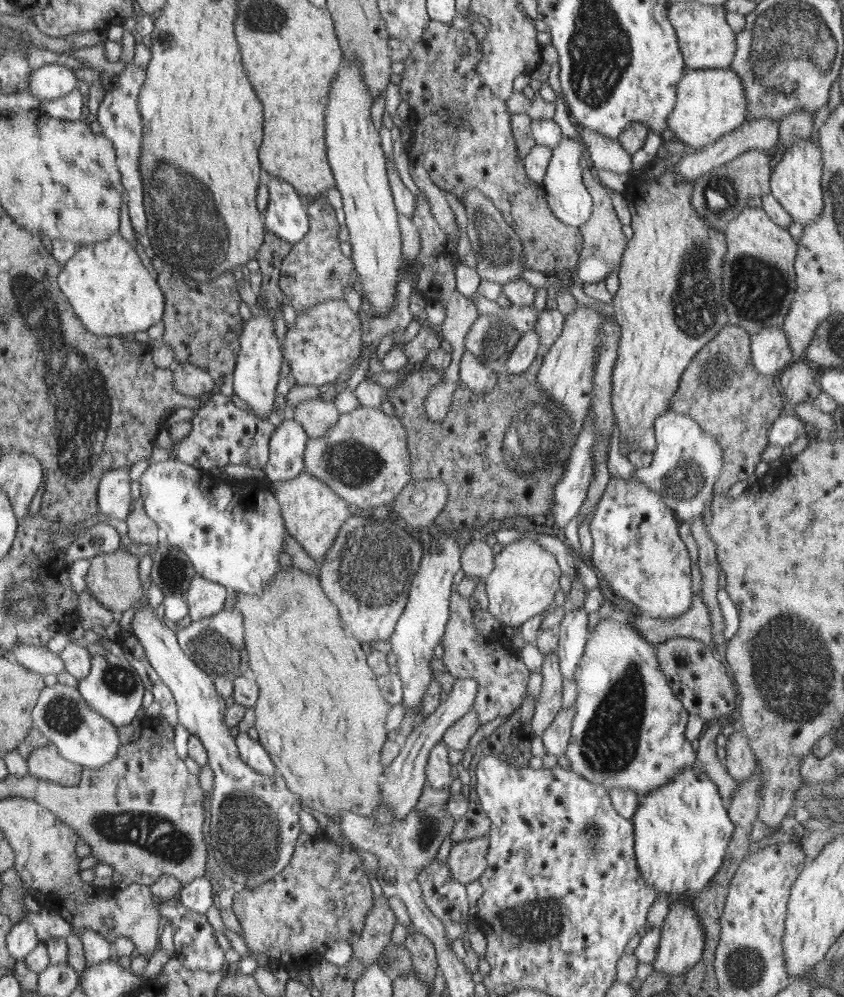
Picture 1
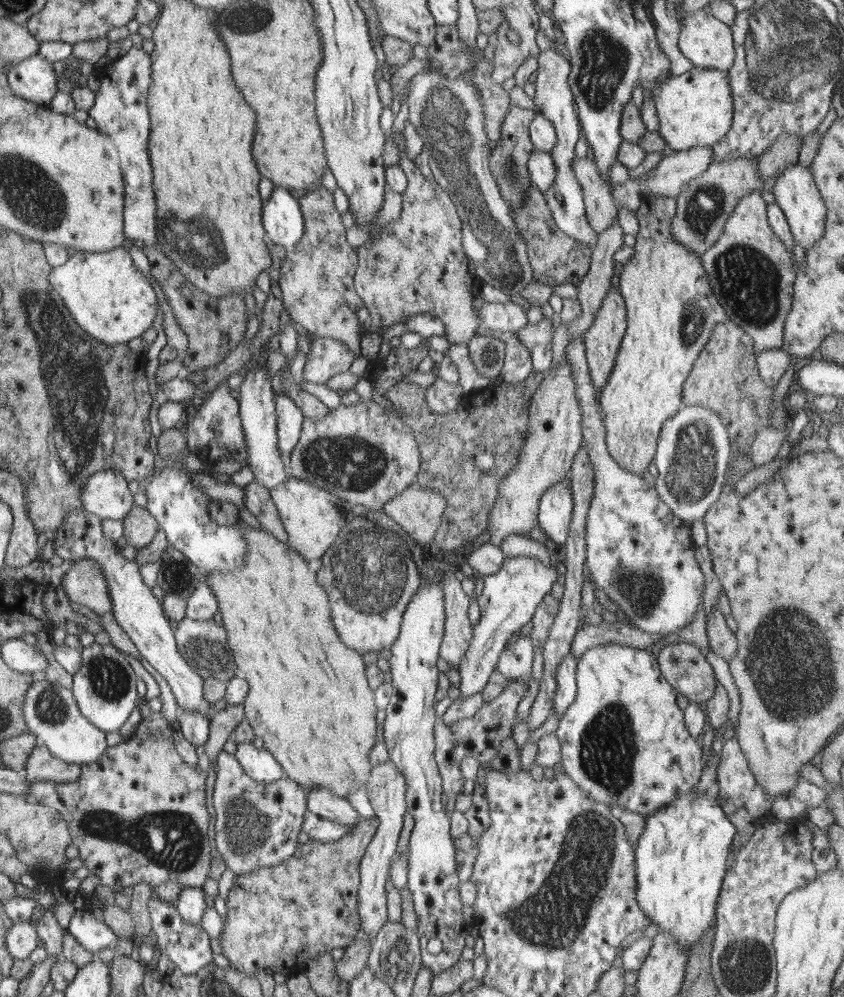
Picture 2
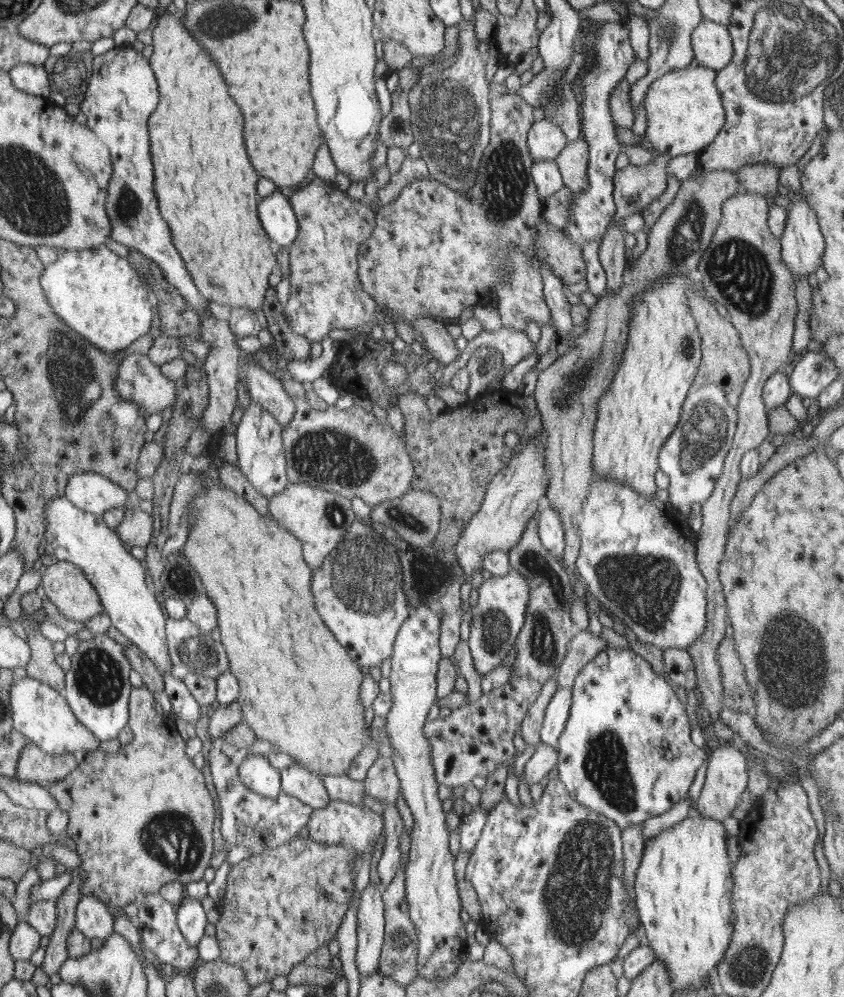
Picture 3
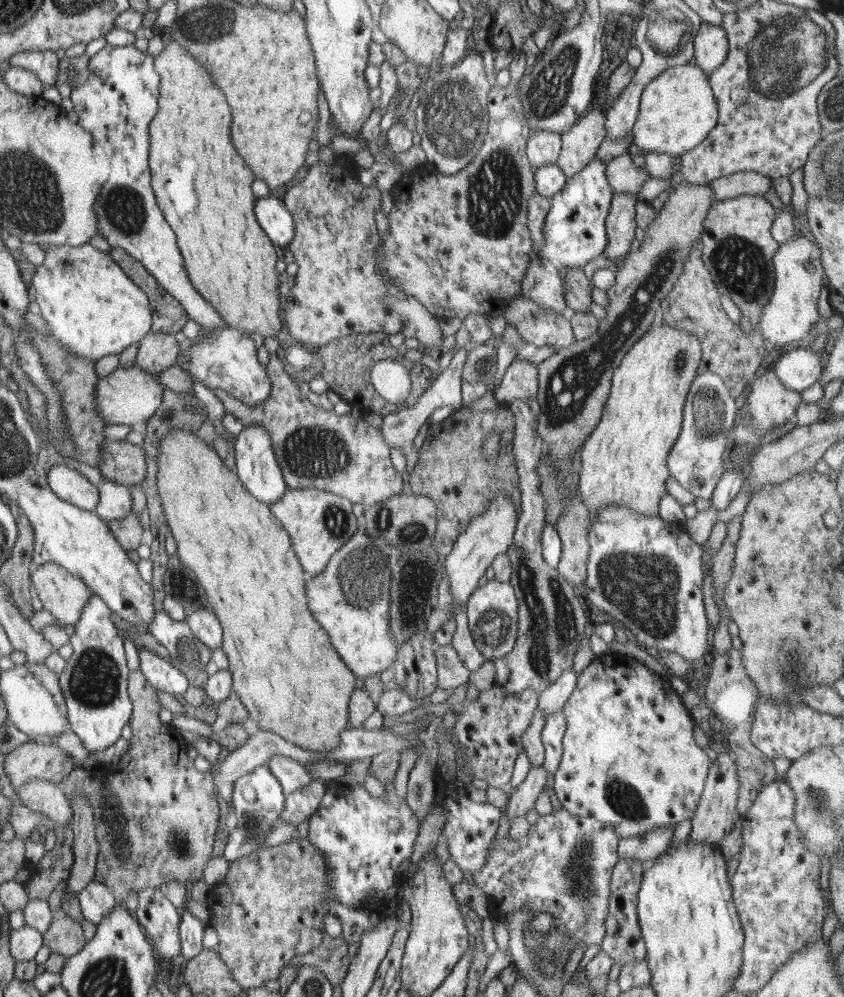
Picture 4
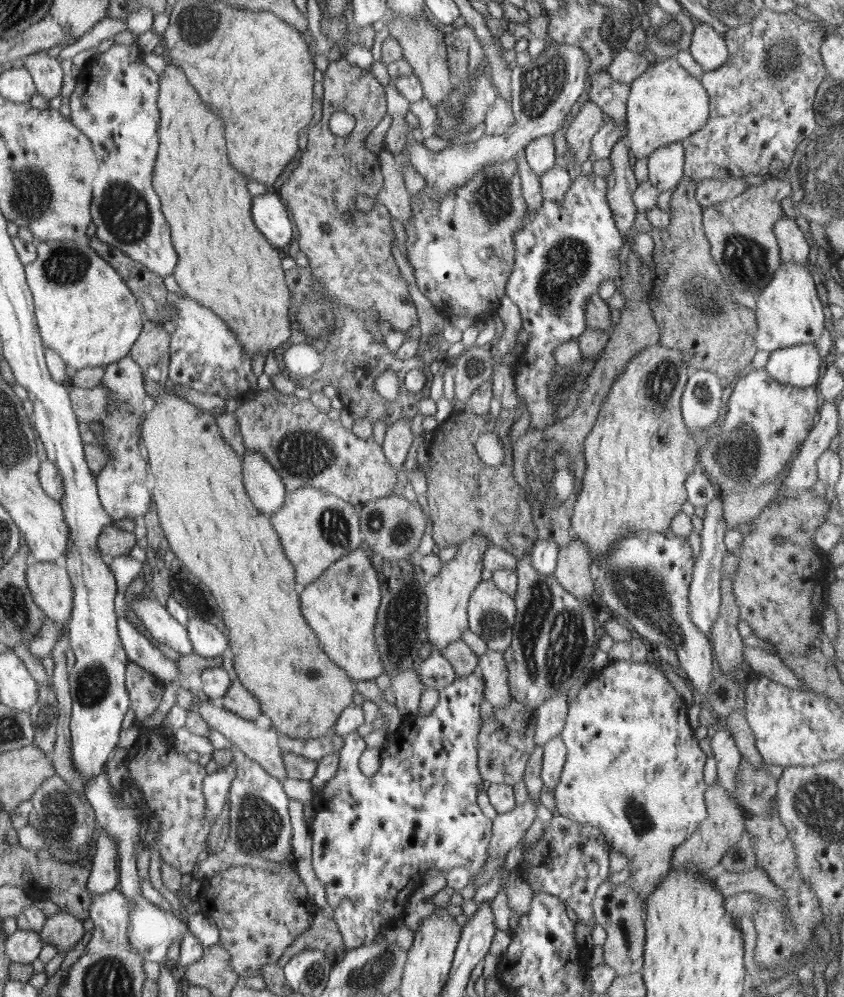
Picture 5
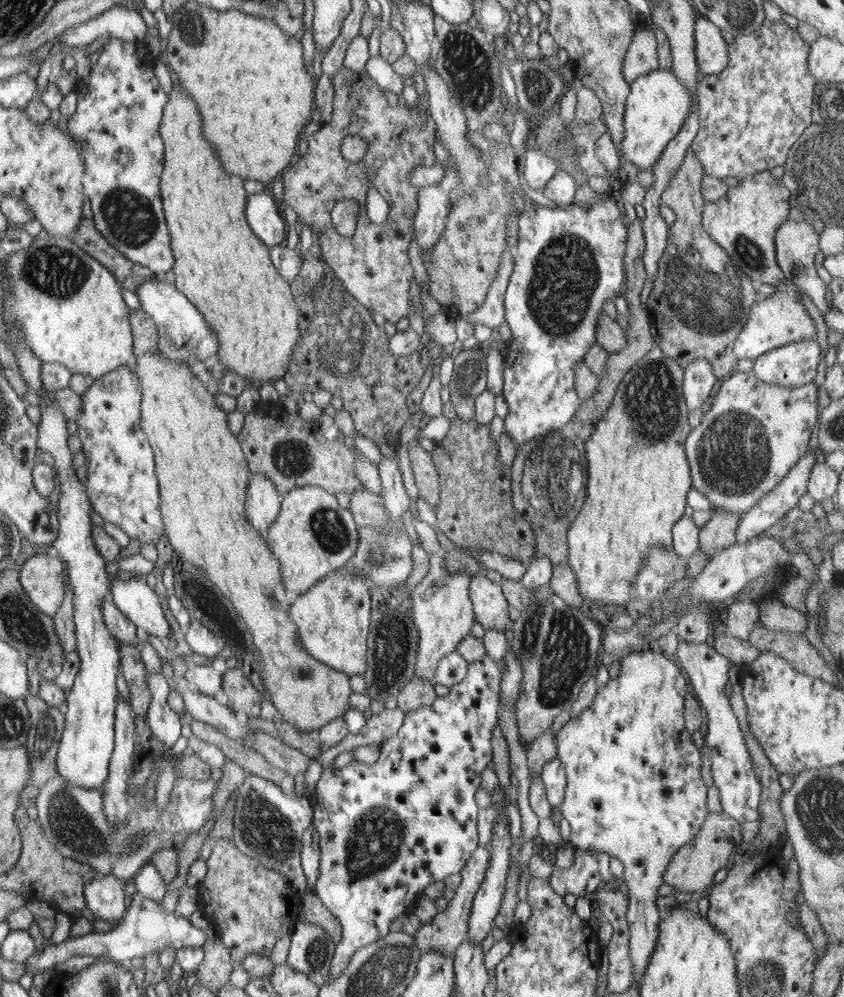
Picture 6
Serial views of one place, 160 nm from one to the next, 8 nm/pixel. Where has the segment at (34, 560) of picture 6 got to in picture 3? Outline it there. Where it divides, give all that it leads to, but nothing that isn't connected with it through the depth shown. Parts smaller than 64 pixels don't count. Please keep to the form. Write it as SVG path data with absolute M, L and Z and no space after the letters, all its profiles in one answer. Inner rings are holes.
M58 561L45 567L40 595L72 620L85 622L104 611L95 586L71 562Z

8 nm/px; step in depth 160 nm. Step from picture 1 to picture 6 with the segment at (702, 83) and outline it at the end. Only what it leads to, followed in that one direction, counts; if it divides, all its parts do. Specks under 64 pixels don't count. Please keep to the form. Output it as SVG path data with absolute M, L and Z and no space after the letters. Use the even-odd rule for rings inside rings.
M671 69L654 70L633 80L625 104L624 136L620 141L623 159L632 162L639 170L652 168L667 144L680 132L692 106L694 101L691 92Z

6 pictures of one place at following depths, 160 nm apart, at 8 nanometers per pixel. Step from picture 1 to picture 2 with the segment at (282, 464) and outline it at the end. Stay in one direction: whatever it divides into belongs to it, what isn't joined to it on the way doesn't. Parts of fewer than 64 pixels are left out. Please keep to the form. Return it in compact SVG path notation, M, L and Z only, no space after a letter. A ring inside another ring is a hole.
M286 393L275 394L278 405L278 436L280 456L286 467L294 446L297 446L302 434L303 412L296 406L294 398Z

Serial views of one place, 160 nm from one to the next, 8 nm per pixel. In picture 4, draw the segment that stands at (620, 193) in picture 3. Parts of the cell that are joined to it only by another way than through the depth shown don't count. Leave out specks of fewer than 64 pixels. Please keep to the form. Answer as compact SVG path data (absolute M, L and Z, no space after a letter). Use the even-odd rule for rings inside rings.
M629 152L607 160L606 176L614 193L632 193L634 198L637 198L642 184L650 177L645 167L638 169L631 162Z

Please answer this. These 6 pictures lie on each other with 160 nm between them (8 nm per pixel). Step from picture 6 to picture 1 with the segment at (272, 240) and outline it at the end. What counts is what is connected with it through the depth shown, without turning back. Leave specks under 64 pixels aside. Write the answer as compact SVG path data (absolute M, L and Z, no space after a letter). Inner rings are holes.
M266 178L269 201L264 214L267 229L286 242L300 242L309 231L307 209L296 189L284 180Z

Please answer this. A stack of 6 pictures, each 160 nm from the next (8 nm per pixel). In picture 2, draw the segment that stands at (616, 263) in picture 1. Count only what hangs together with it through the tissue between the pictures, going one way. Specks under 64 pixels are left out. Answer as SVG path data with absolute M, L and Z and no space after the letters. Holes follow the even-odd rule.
M591 155L573 158L573 173L582 187L585 213L595 235L608 230L618 214L617 205L611 195L612 185L597 171Z

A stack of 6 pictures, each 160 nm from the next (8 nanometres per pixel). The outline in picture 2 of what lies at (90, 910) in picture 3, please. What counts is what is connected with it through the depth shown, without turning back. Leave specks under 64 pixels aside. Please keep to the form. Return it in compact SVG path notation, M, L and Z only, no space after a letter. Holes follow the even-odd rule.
M77 909L66 931L96 957L99 950L116 942L117 933L86 909Z

